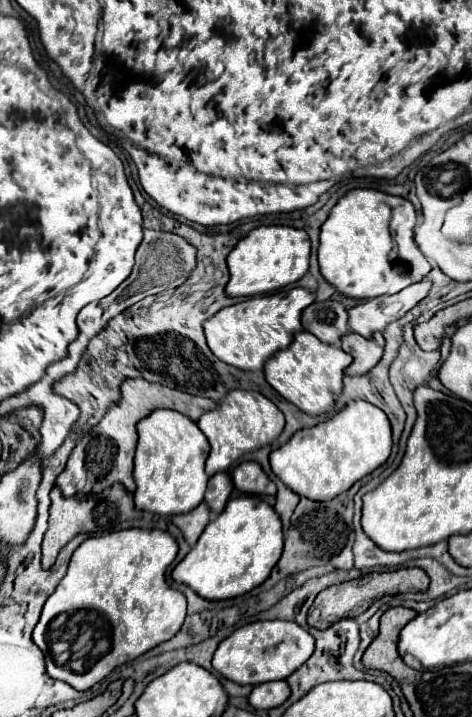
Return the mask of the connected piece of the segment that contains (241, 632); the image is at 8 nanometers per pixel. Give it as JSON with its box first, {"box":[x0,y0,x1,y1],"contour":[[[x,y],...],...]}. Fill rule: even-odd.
{"box":[213,621,315,685],"contour":[[[255,621],[233,631],[223,639],[213,655],[213,667],[239,685],[259,685],[275,679],[287,679],[315,651],[315,639],[295,621]]]}

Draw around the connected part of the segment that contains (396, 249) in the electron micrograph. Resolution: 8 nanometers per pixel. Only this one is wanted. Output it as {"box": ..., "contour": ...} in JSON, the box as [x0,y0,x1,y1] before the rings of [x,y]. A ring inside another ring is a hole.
{"box":[321,189,431,299],"contour":[[[375,189],[349,191],[337,201],[327,221],[321,225],[321,275],[339,293],[353,299],[391,295],[419,283],[431,271],[431,265],[413,241],[415,223],[417,213],[403,197],[387,195]]]}

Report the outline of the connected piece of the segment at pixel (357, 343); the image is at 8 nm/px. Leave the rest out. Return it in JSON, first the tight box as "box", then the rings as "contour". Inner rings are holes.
{"box":[341,333,383,375],"contour":[[[347,333],[341,341],[341,349],[353,357],[353,363],[345,369],[347,375],[365,375],[383,355],[383,337],[375,333],[371,339],[365,339],[357,333]]]}

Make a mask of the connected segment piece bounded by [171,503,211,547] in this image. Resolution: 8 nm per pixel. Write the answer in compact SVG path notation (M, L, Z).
M201 503L199 507L195 507L195 509L189 511L189 513L173 515L173 517L171 517L171 521L181 529L185 541L187 541L191 547L193 547L193 545L197 543L197 539L201 537L201 533L203 533L203 529L207 527L209 519L211 519L211 511L209 511L209 507L207 507L205 503Z

